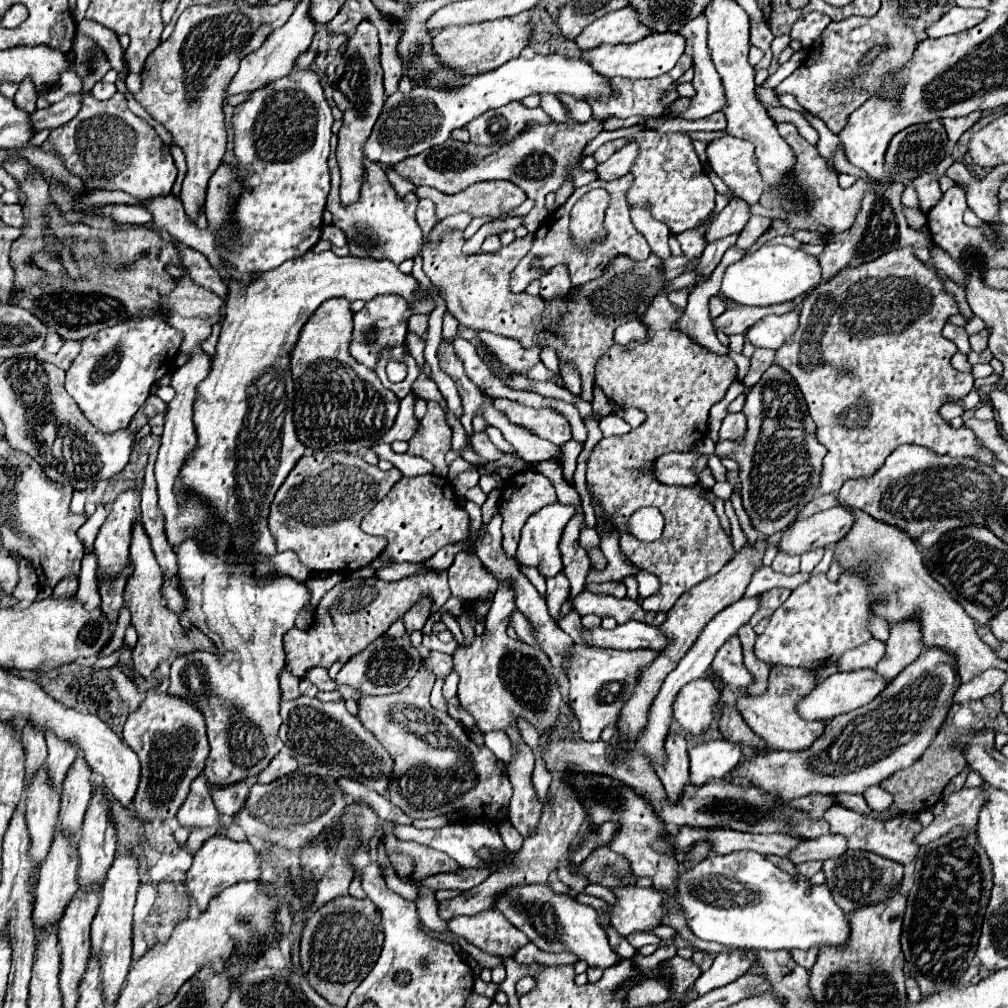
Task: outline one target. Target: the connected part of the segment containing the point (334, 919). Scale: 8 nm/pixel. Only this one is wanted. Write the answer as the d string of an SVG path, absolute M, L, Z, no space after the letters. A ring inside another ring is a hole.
M336 897L320 907L302 931L300 941L300 965L304 977L330 1005L346 1007L352 991L372 969L380 955L384 933L380 927L380 915L370 899Z

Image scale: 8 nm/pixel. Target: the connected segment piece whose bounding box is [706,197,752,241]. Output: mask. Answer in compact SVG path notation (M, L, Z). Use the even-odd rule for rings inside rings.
M734 197L726 205L726 209L718 215L718 219L708 227L706 239L714 241L714 239L720 239L720 237L726 237L732 233L740 233L750 217L752 217L750 203L746 203L740 197Z

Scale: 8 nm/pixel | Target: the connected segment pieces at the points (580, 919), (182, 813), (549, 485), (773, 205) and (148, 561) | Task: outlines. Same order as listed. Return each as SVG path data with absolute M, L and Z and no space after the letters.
M520 885L508 889L498 897L496 909L504 913L504 917L516 925L526 937L542 951L560 953L570 951L578 959L586 961L588 967L608 969L620 963L620 957L610 949L604 929L598 923L598 913L592 907L576 903L570 895L554 893L548 885Z
M196 777L192 781L188 799L184 801L184 805L178 811L178 823L194 829L194 827L216 827L220 835L226 835L226 825L222 825L220 815L208 795L208 783L204 777Z
M530 469L518 471L518 473L514 473L514 475L506 481L506 485L504 485L504 489L502 489L500 503L502 503L502 519L504 519L504 523L502 523L502 535L504 535L504 539L502 539L502 549L506 551L508 557L512 557L512 555L516 553L516 547L518 547L518 541L520 541L520 531L522 531L526 519L528 519L532 513L536 513L536 511L540 511L542 507L546 507L546 505L550 505L550 503L556 503L556 501L558 501L558 497L556 497L554 483L552 483L546 475L542 475L542 473L538 473L538 471L530 471Z
M777 123L780 136L789 144L796 155L794 171L786 178L782 187L766 189L760 197L760 205L766 209L782 209L784 203L794 203L792 211L784 211L786 219L772 219L770 229L748 249L748 253L760 249L766 241L778 237L778 235L794 235L800 229L822 233L824 237L832 237L836 233L842 233L852 227L856 215L860 213L864 193L870 189L870 181L858 179L850 189L840 189L838 185L838 173L830 171L824 159L820 159L816 147L809 144L798 134L798 130L792 123Z
M134 521L132 527L132 541L130 541L130 563L132 563L132 575L126 581L124 589L124 605L130 609L132 615L132 625L138 631L138 643L132 651L134 659L134 671L142 677L152 677L154 671L162 661L176 659L178 655L188 655L194 651L216 651L216 645L212 639L208 639L198 627L190 627L188 631L180 625L180 615L170 611L166 607L164 595L162 595L162 585L164 585L164 575L162 569L154 557L154 551L150 547L150 539L146 531L142 529L140 521Z

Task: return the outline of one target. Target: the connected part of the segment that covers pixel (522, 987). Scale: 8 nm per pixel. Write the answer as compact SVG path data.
M532 975L522 977L522 979L516 983L516 995L518 995L518 997L522 997L522 995L530 993L530 991L534 989L534 985L536 985L536 979L534 979Z

